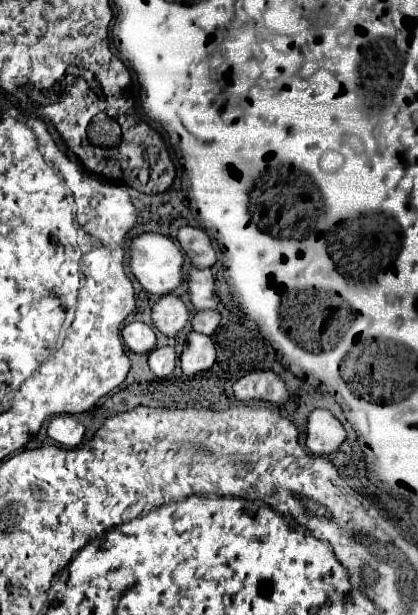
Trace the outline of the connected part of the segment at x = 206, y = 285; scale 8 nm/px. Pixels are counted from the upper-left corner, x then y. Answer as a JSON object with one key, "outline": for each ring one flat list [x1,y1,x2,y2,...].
{"outline":[[192,268,188,274,188,292,190,292,190,302,194,304,196,310,216,310,218,308,214,276,210,270]]}

